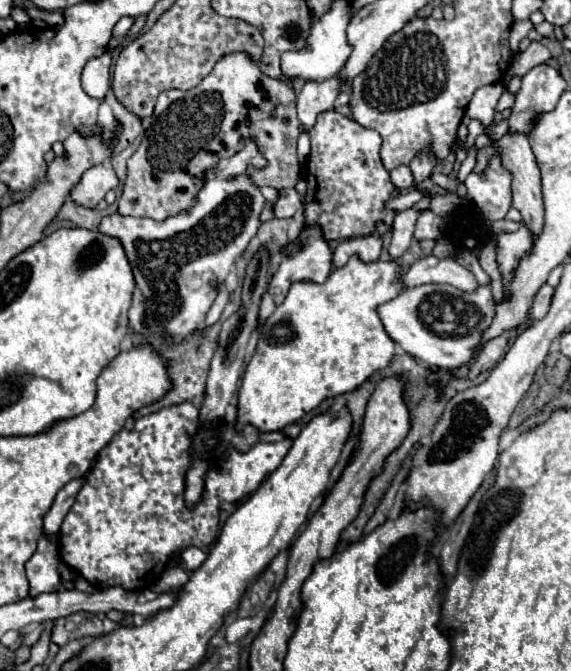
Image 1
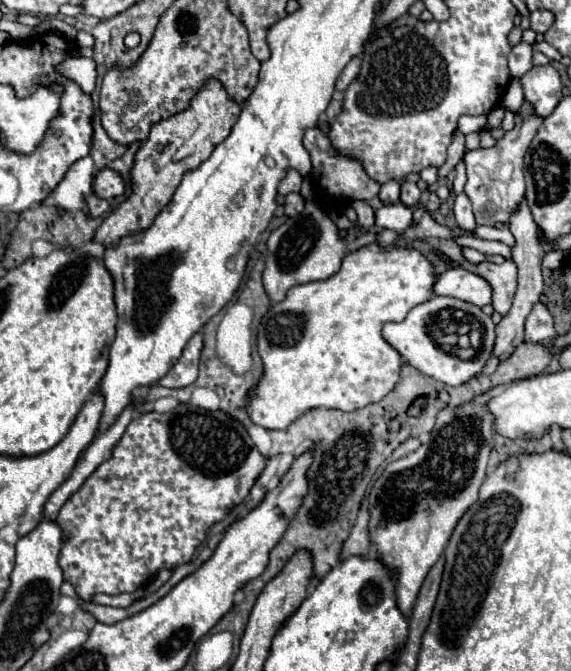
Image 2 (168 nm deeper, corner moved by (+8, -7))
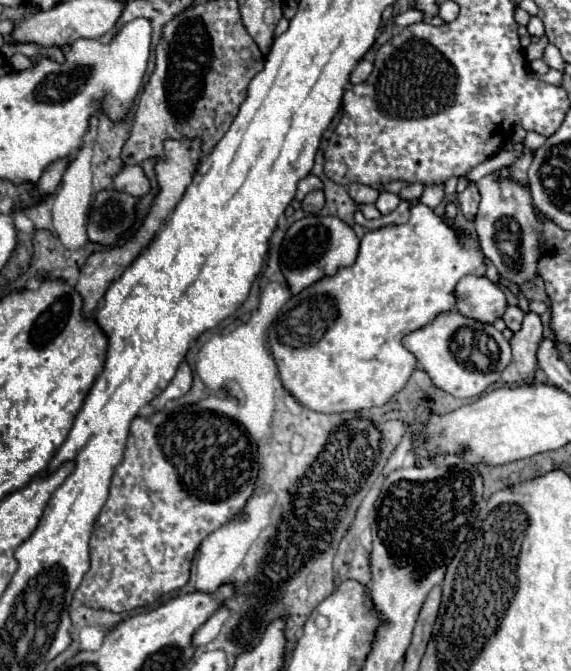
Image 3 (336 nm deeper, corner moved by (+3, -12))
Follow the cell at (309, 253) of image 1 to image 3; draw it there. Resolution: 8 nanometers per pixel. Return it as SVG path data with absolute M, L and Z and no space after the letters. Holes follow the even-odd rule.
M309 214L297 220L293 226L289 226L279 254L281 272L287 280L291 294L299 294L311 284L319 282L321 278L333 276L339 268L351 266L351 262L357 258L357 250L359 250L359 238L351 232L351 226L341 222L337 216Z

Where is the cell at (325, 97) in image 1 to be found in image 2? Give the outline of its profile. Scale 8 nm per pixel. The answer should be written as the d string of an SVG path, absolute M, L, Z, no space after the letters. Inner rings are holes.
M354 57L354 59L344 67L342 75L340 75L338 81L336 81L336 89L338 89L338 91L344 91L344 89L356 79L356 75L358 75L358 71L360 71L360 65L362 65L362 59L360 59L360 57Z

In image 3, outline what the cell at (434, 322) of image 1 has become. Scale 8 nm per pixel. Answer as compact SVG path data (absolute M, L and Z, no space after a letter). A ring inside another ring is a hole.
M457 310L441 312L439 316L435 316L435 320L431 320L423 328L407 334L403 338L403 346L417 358L417 362L423 366L423 370L429 374L429 378L433 380L433 384L437 388L441 388L457 398L473 398L473 396L479 396L481 392L485 392L487 386L491 386L493 382L497 382L501 378L503 368L511 360L509 342L503 338L503 334L499 330L493 328L493 324L477 322L473 318L459 314ZM461 330L463 330L463 346L461 346L461 338L459 338ZM475 340L477 340L477 348L481 348L481 342L487 344L489 340L495 340L497 352L491 354L489 348L485 348L487 354L481 354L481 350L477 352Z

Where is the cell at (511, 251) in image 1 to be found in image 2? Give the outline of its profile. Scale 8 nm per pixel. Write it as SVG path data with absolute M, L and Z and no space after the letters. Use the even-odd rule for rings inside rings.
M484 261L484 263L478 263L478 265L472 265L472 263L462 263L460 267L484 277L492 289L494 289L494 295L492 295L492 307L500 313L500 315L506 315L512 307L512 299L514 299L514 293L516 293L516 279L518 279L518 269L514 265L514 261L504 261L500 265L496 263L490 263L490 261Z

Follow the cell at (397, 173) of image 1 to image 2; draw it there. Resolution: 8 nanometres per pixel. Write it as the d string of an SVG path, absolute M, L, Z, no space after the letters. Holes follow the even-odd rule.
M388 181L388 183L384 183L382 189L380 189L380 193L378 193L378 199L384 205L398 203L400 201L400 181Z

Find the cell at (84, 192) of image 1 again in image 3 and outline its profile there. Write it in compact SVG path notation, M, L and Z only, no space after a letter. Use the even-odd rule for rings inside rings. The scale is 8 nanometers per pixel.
M125 166L115 178L113 178L113 188L125 194L131 194L135 198L141 198L149 192L149 180L145 178L141 166Z

